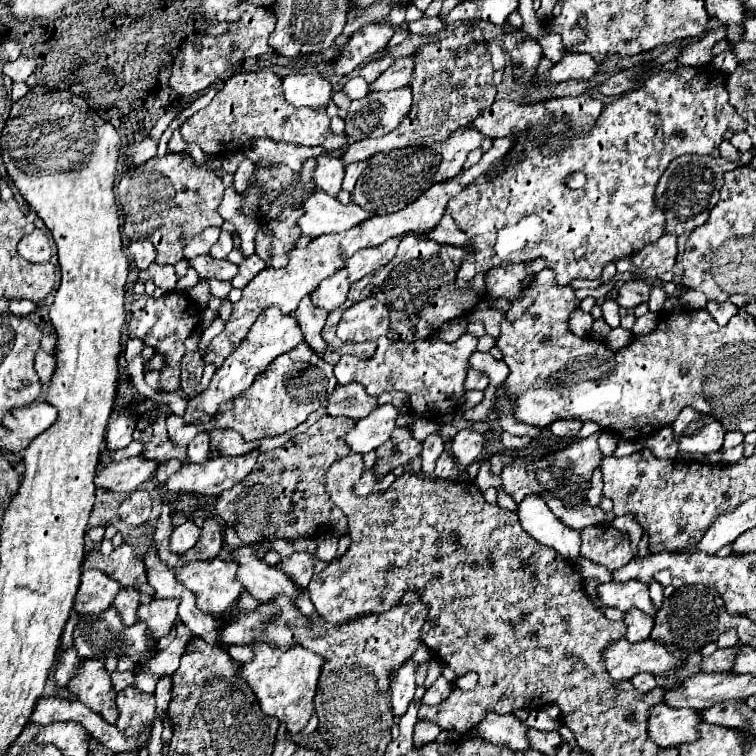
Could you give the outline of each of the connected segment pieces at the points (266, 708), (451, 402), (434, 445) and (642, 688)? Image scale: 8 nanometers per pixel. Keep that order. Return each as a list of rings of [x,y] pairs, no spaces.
[[[254,643],[254,659],[242,665],[240,675],[252,687],[264,713],[284,721],[288,733],[300,733],[306,727],[308,719],[314,715],[314,695],[322,667],[324,657],[300,645],[294,645],[288,651],[280,651],[268,643]]]
[[[462,335],[454,343],[444,341],[394,341],[386,339],[377,343],[374,357],[370,359],[356,359],[352,355],[344,355],[338,365],[334,367],[334,375],[338,383],[362,383],[368,395],[380,395],[384,391],[404,391],[412,401],[412,409],[416,415],[426,419],[440,419],[446,413],[452,413],[456,401],[464,393],[464,379],[468,373],[468,357],[476,351],[478,339],[474,335]]]
[[[428,435],[424,439],[424,449],[422,449],[422,473],[430,475],[434,471],[434,463],[444,451],[444,441],[440,435]]]
[[[638,673],[634,679],[632,679],[632,685],[640,691],[640,693],[648,693],[656,687],[656,679],[650,677],[648,673]]]

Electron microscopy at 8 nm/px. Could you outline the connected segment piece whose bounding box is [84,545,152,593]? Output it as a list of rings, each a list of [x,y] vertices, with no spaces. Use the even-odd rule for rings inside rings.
[[[120,545],[110,555],[92,551],[84,559],[84,569],[100,569],[108,577],[116,579],[122,587],[134,587],[136,591],[146,591],[146,593],[152,591],[152,587],[146,581],[144,561],[134,555],[130,545]]]

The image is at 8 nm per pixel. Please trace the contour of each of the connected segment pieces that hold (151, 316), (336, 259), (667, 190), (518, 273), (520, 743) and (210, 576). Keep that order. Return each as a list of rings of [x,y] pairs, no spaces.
[[[164,293],[160,299],[154,299],[152,295],[140,295],[132,303],[132,315],[126,325],[130,337],[140,337],[146,345],[150,345],[154,351],[158,349],[160,353],[166,355],[166,365],[176,367],[186,353],[184,339],[192,335],[200,321],[200,309],[196,307],[194,301],[188,299],[184,293]]]
[[[458,179],[438,181],[438,185],[432,185],[424,195],[420,195],[416,201],[412,201],[410,205],[406,205],[404,209],[400,209],[396,213],[368,217],[368,219],[364,219],[362,223],[358,223],[356,227],[352,227],[344,233],[320,235],[320,237],[312,239],[306,247],[288,251],[286,253],[288,255],[288,265],[286,267],[280,267],[280,269],[266,267],[248,283],[248,287],[242,289],[242,299],[238,303],[234,303],[232,317],[228,319],[224,331],[218,337],[212,339],[204,361],[222,365],[222,361],[228,357],[228,353],[232,353],[232,349],[236,349],[240,345],[240,341],[244,341],[244,337],[248,335],[248,329],[252,327],[252,321],[256,321],[256,317],[266,307],[276,305],[278,309],[282,309],[282,313],[292,313],[306,295],[314,293],[314,289],[320,285],[320,281],[324,281],[326,277],[332,277],[332,273],[338,273],[340,269],[344,269],[346,261],[358,249],[378,247],[384,241],[392,239],[392,237],[400,237],[404,233],[430,233],[440,223],[448,199],[458,195],[462,189],[464,189],[464,185]]]
[[[740,153],[740,159],[736,163],[726,161],[722,157],[714,159],[710,155],[700,157],[700,155],[682,155],[676,157],[668,169],[664,171],[664,175],[660,177],[658,185],[656,185],[656,207],[660,211],[664,211],[666,215],[666,229],[672,235],[684,235],[694,231],[696,227],[704,225],[708,221],[710,209],[718,203],[718,193],[722,187],[722,177],[726,171],[732,171],[740,165],[746,165],[750,161],[752,153]]]
[[[540,257],[534,263],[511,263],[502,265],[500,269],[490,269],[486,273],[486,283],[488,283],[488,295],[492,297],[506,297],[514,301],[520,293],[520,281],[526,275],[534,275],[542,271],[546,265],[540,261]]]
[[[488,713],[482,723],[478,725],[476,735],[484,737],[490,743],[496,745],[508,745],[508,749],[516,751],[528,751],[528,725],[520,719],[510,715],[496,715]]]
[[[208,559],[184,565],[176,579],[196,595],[196,605],[208,615],[226,615],[238,603],[242,585],[236,579],[238,565],[234,561]]]

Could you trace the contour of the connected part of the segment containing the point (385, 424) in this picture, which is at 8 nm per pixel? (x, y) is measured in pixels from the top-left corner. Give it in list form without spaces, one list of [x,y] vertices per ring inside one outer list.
[[[382,405],[376,407],[368,417],[358,419],[356,427],[348,431],[346,443],[350,445],[352,451],[364,455],[372,449],[378,449],[388,441],[396,427],[398,419],[398,409],[394,405]]]

